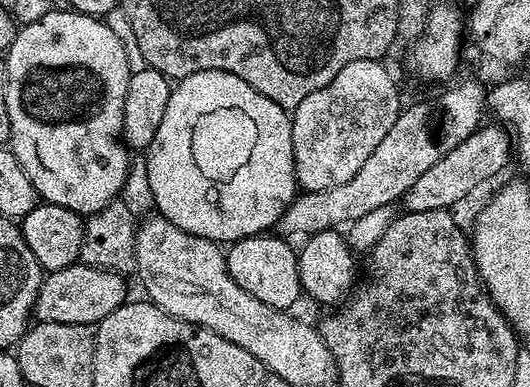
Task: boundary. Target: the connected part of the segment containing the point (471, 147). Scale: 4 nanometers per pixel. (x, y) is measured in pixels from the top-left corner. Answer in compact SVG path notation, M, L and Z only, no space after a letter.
M487 122L479 127L476 133L472 133L472 137L467 137L465 141L460 141L460 145L456 145L456 149L452 149L452 153L448 153L440 161L436 161L436 165L432 165L432 169L428 169L428 173L424 173L415 181L410 192L403 195L400 200L401 210L403 212L424 213L425 211L441 211L453 208L453 203L460 202L469 191L474 191L481 183L486 183L489 179L496 178L509 165L510 159L512 163L511 132L497 122Z

